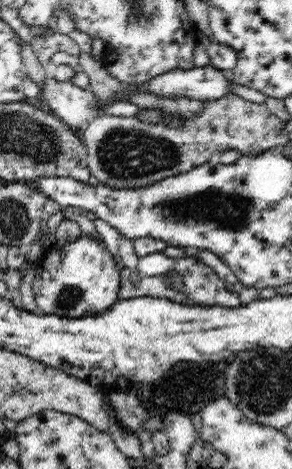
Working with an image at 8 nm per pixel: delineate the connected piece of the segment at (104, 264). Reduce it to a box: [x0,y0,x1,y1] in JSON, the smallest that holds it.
[32,236,119,318]

